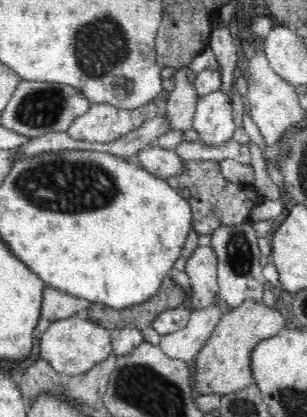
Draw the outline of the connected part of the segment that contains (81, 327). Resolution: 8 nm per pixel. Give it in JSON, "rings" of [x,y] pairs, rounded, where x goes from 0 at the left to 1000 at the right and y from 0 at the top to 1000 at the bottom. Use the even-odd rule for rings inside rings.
{"rings":[[[270,751],[173,772],[127,811],[127,854],[179,894],[212,904],[283,894],[365,847],[355,791],[293,770]]]}

